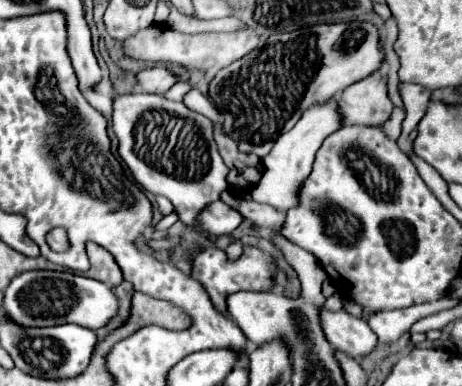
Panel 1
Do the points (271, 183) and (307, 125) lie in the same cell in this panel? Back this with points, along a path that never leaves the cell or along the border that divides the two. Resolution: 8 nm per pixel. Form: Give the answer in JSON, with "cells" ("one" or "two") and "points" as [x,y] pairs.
{"cells":"one","points":[[298,139]]}

